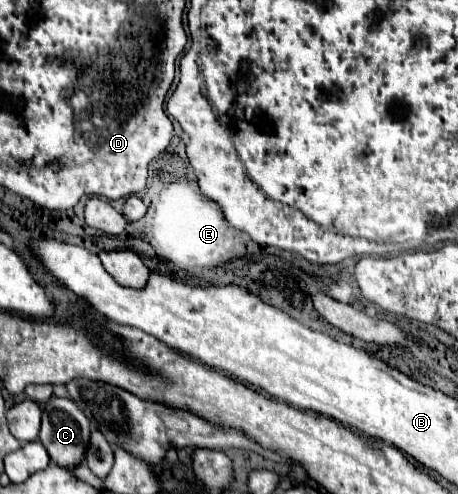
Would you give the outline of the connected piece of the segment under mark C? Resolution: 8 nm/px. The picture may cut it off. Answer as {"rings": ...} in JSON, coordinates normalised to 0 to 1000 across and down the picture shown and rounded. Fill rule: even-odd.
{"rings":[[[111,804],[94,820],[94,852],[90,852],[85,889],[90,889],[94,905],[103,909],[107,925],[124,941],[133,941],[133,945],[159,945],[159,941],[168,941],[168,937],[181,933],[181,921],[186,921],[186,909],[190,909],[190,897],[194,897],[194,848],[168,824],[168,816],[159,816],[155,808]]]}

